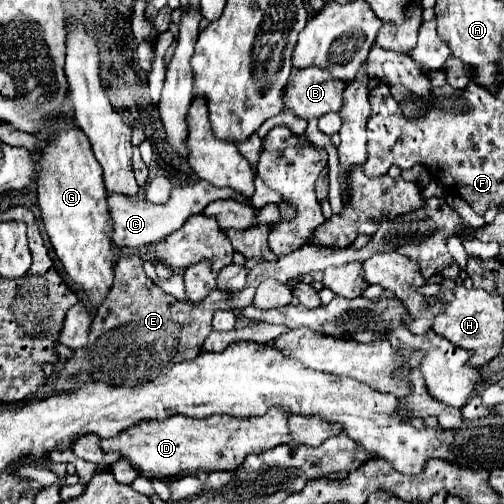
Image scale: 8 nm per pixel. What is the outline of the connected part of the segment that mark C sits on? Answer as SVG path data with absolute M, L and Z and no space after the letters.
M194 182L194 184L186 184L186 186L176 186L172 188L170 200L168 204L160 206L160 204L152 204L144 198L140 198L138 202L132 202L126 196L108 196L108 208L110 208L110 218L112 218L112 242L118 248L136 248L136 246L146 246L146 244L154 244L162 238L166 238L170 232L176 232L178 228L182 228L182 224L186 224L186 220L190 216L202 214L204 208L208 204L212 204L214 200L226 200L232 198L234 192L230 188L214 188L210 184Z

